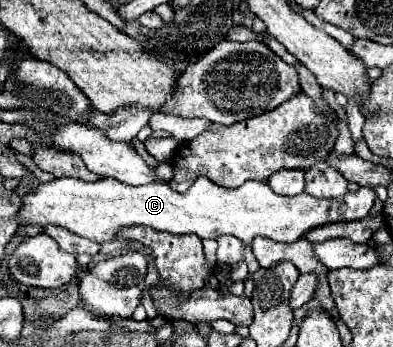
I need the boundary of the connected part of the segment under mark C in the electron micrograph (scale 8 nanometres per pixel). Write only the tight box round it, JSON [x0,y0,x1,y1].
[16,176,376,244]

